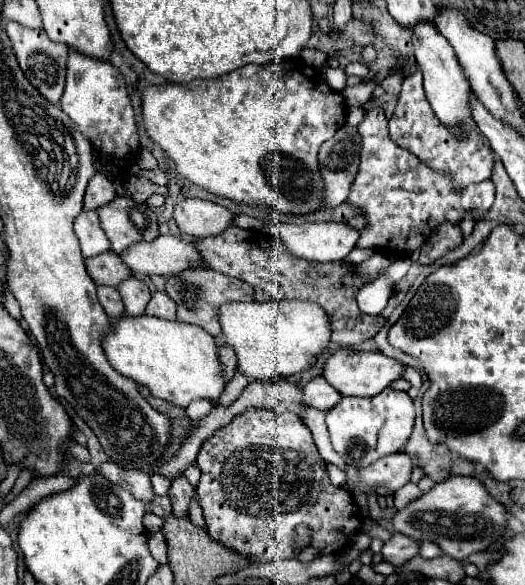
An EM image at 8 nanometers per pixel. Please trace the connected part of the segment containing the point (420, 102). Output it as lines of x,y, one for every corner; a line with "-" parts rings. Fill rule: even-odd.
416,70
408,78
404,78
402,92
398,96
398,104
390,118
388,128
390,128
390,138
398,146
412,150
426,166
432,166
434,170
450,174
450,178
456,186
468,186
474,182
482,182
482,180
488,180
492,174
494,154
492,154
490,146
484,142
484,136
468,124
462,124
458,128
458,132
452,134
452,130
448,130
440,122
440,118
434,114
432,106
428,106
420,70

